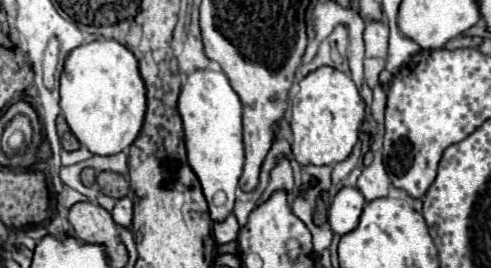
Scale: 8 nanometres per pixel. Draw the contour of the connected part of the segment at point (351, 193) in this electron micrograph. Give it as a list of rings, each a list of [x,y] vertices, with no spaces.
[[[342,187],[328,209],[330,229],[338,235],[350,233],[358,225],[364,203],[366,199],[356,187]]]

